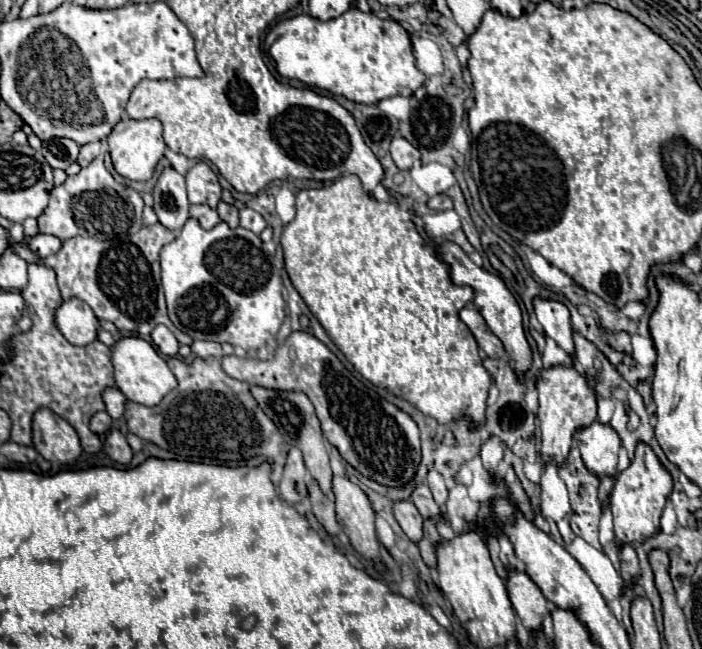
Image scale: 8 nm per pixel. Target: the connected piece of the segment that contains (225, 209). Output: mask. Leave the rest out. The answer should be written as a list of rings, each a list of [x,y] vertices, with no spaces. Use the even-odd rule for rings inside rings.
[[[220,201],[216,211],[218,211],[220,219],[222,219],[224,223],[228,223],[232,229],[236,229],[236,227],[238,227],[238,209],[236,209],[234,205],[228,205],[228,203]]]

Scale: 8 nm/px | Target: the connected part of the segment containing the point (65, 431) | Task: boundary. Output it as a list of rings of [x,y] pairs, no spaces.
[[[40,409],[34,415],[34,449],[46,461],[58,461],[64,465],[76,463],[82,455],[78,433],[68,421],[50,409]]]

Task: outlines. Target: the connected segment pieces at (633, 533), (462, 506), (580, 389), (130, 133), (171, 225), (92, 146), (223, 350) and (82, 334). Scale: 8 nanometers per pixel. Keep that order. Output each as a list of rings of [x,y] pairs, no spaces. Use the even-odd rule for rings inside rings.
[[[640,443],[636,447],[636,457],[630,463],[628,469],[624,469],[618,479],[614,481],[612,499],[610,499],[610,511],[614,515],[614,533],[618,539],[618,547],[624,547],[626,543],[642,543],[644,539],[652,537],[658,531],[660,513],[668,501],[668,495],[672,493],[672,477],[662,467],[660,459],[654,455],[654,451]]]
[[[456,483],[450,489],[450,497],[446,501],[446,515],[450,519],[454,535],[460,535],[462,531],[470,529],[470,525],[474,523],[474,519],[478,515],[478,509],[480,509],[480,503],[472,501],[468,497],[468,491],[464,485]]]
[[[550,367],[540,371],[536,379],[536,391],[540,399],[538,419],[540,419],[540,455],[554,459],[562,465],[572,449],[574,433],[596,421],[596,395],[592,385],[574,367]]]
[[[124,117],[112,129],[112,133],[108,137],[108,145],[110,145],[114,169],[130,181],[148,181],[154,175],[154,169],[156,169],[158,161],[164,157],[164,151],[166,151],[166,143],[162,139],[162,125],[160,125],[158,119],[134,121],[130,117]]]
[[[172,167],[164,169],[154,185],[152,195],[158,221],[170,231],[180,231],[186,219],[190,217],[188,213],[190,203],[186,199],[184,177],[176,173]]]
[[[88,143],[84,147],[80,147],[80,155],[78,155],[78,163],[80,167],[86,167],[92,159],[102,155],[102,145],[100,143]]]
[[[194,341],[192,343],[192,353],[200,359],[208,359],[208,357],[216,357],[222,359],[226,355],[234,353],[234,347],[224,343],[224,347],[220,343],[212,343],[212,341]]]
[[[80,299],[64,301],[58,307],[56,325],[58,325],[60,333],[72,345],[78,345],[78,347],[84,347],[84,345],[90,345],[92,341],[96,341],[96,335],[100,329],[100,321],[92,313],[92,309]]]

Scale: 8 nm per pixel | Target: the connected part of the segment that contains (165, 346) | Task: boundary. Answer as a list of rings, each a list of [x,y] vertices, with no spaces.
[[[156,325],[156,329],[152,331],[152,341],[154,341],[154,345],[158,347],[160,353],[164,353],[168,357],[176,357],[178,355],[178,347],[180,345],[178,345],[176,337],[172,335],[172,331],[168,327]]]

